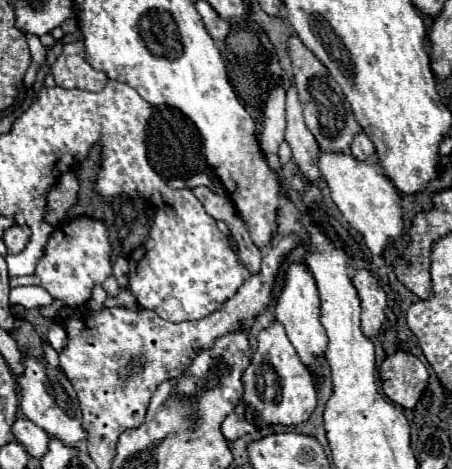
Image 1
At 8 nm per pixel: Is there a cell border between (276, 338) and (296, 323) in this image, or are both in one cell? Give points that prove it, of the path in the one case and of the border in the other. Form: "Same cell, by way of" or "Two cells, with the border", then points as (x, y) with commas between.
Two cells, with the border (276, 320), (280, 321), (283, 327), (285, 327), (287, 337), (297, 350), (301, 361), (318, 375), (317, 387), (319, 389)

